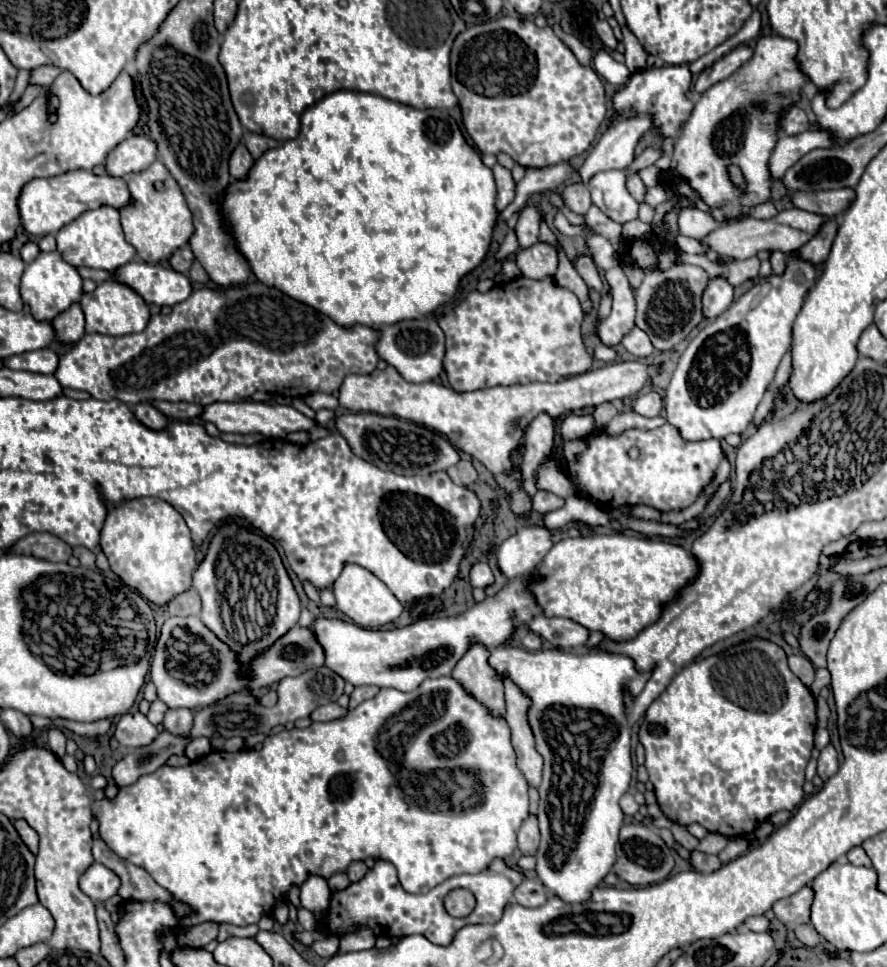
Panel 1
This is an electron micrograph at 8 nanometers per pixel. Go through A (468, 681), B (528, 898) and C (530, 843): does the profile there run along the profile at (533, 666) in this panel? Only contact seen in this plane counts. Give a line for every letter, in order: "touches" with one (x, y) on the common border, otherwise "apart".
A: touches (492, 666)
B: touches (542, 883)
C: touches (539, 833)

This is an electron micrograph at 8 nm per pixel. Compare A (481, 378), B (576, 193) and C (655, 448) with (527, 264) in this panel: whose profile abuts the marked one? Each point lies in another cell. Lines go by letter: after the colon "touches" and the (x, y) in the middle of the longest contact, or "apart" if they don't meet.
A: touches (536, 278)
B: apart
C: apart

